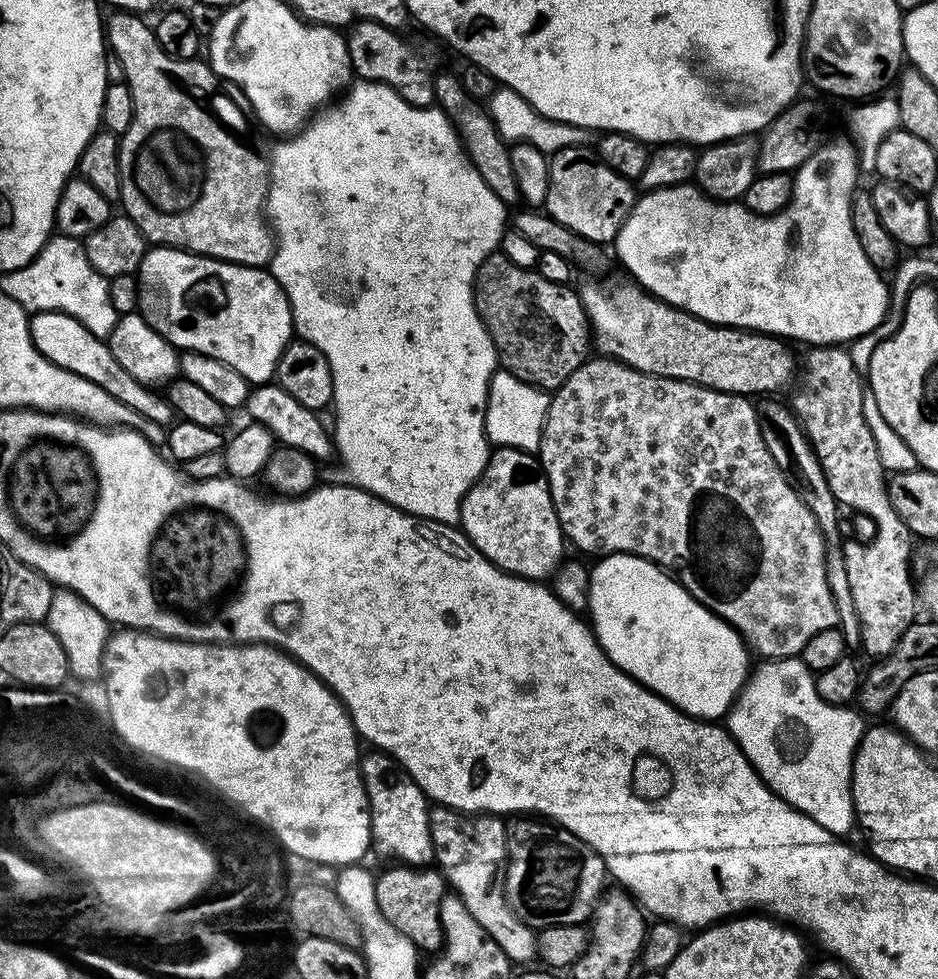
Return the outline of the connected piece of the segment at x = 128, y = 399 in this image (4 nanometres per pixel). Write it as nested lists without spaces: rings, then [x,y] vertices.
[[[38,312],[29,319],[28,329],[32,335],[34,346],[50,362],[102,386],[106,394],[110,394],[118,402],[130,406],[139,416],[145,416],[150,422],[161,426],[168,426],[173,423],[174,409],[159,391],[153,390],[149,385],[140,384],[138,378],[126,374],[122,366],[118,366],[118,358],[110,354],[107,343],[101,337],[90,334],[78,318],[74,318],[65,312]]]

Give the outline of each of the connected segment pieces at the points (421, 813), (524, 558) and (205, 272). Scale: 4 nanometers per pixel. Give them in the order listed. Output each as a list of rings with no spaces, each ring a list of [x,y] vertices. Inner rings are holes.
[[[379,750],[363,753],[360,776],[368,795],[368,813],[372,816],[372,848],[388,862],[400,866],[423,868],[434,860],[428,814],[430,801],[414,778],[393,756]]]
[[[497,447],[482,474],[459,501],[459,508],[463,535],[503,572],[537,582],[556,575],[566,556],[566,537],[554,510],[548,479],[533,453]]]
[[[152,246],[145,251],[144,261],[140,263],[138,283],[143,315],[177,350],[200,353],[208,338],[208,356],[232,367],[249,385],[264,385],[275,377],[278,358],[293,339],[294,325],[292,308],[271,271],[230,264],[182,248]]]

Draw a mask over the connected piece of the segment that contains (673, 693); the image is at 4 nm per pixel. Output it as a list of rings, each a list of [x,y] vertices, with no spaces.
[[[615,552],[612,556],[599,557],[595,563],[590,568],[590,624],[607,656],[632,679],[652,692],[657,692],[688,716],[709,722],[727,717],[750,676],[750,652],[743,636],[705,604],[699,604],[680,585],[675,575],[669,574],[650,560],[643,560],[641,556],[629,556],[627,552]]]

